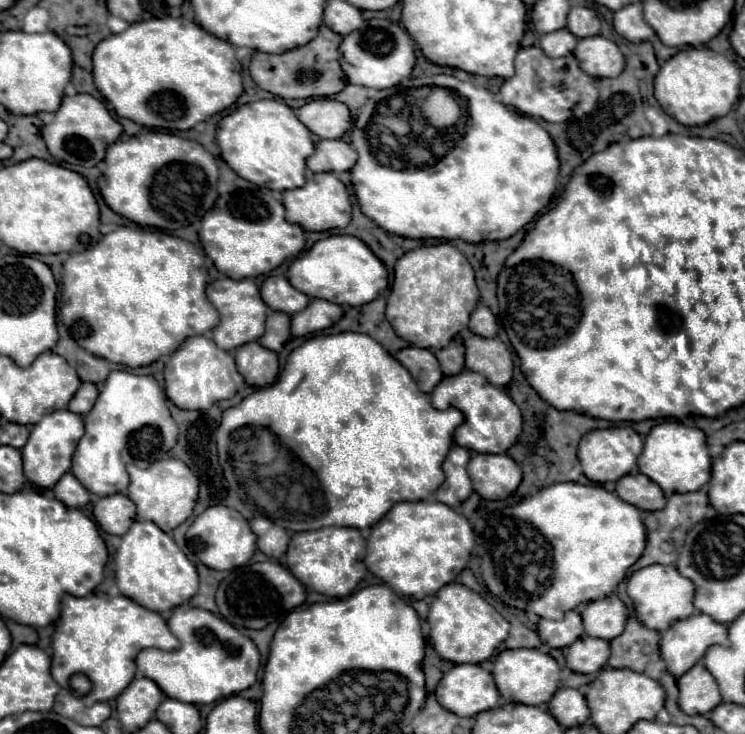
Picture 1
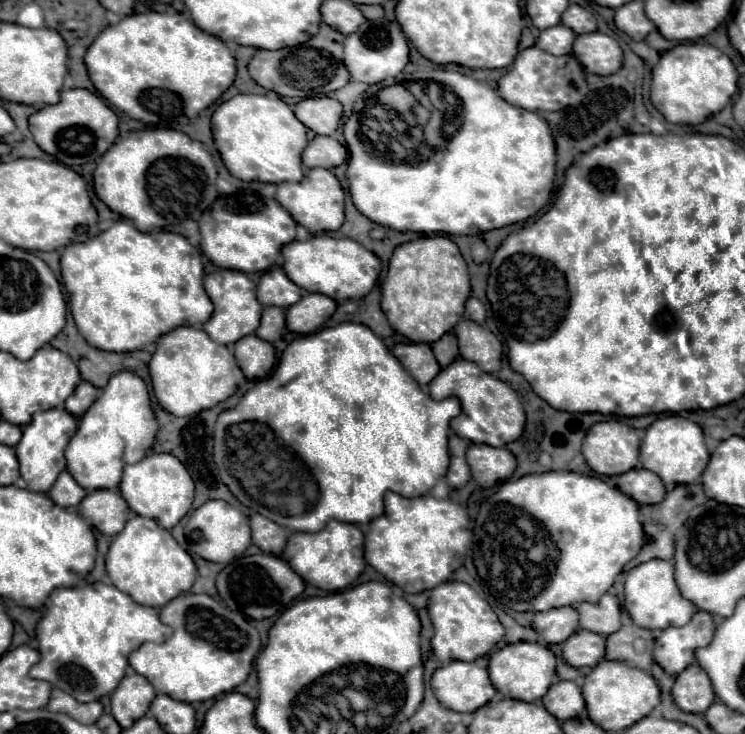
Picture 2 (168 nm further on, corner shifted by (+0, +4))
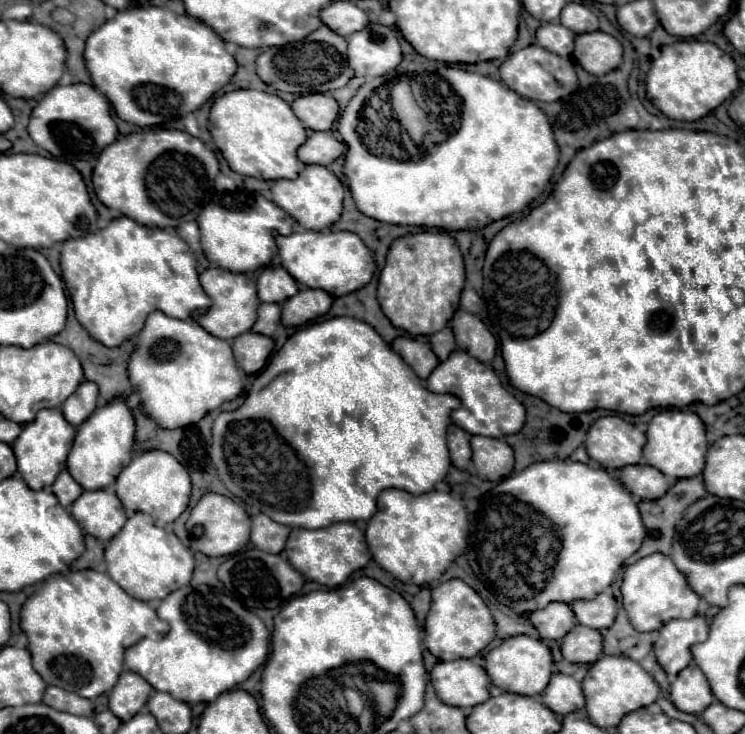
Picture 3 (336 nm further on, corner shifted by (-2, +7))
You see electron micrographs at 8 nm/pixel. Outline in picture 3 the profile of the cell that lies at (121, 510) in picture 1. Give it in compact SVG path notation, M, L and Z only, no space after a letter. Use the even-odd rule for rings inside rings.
M111 490L83 492L73 502L71 514L87 534L103 542L111 540L111 536L115 536L127 520L121 500Z

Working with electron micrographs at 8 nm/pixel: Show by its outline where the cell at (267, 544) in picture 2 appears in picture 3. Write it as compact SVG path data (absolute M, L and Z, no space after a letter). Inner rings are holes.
M265 514L253 516L253 528L251 528L251 542L255 548L271 554L279 554L285 548L287 536L291 528L273 522Z

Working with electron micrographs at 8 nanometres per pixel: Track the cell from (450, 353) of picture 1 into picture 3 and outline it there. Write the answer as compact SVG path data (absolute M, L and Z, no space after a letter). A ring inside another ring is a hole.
M443 328L441 332L429 336L429 342L431 342L433 352L439 356L439 360L447 360L447 356L457 348L451 328Z

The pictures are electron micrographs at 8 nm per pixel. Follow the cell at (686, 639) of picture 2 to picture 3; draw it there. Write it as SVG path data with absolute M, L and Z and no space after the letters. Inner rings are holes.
M693 616L689 620L671 620L667 622L661 630L659 630L659 640L655 642L655 656L657 662L661 664L661 668L669 674L669 676L677 676L689 662L691 662L691 646L697 642L707 640L707 632L709 632L709 624L705 620L705 616Z

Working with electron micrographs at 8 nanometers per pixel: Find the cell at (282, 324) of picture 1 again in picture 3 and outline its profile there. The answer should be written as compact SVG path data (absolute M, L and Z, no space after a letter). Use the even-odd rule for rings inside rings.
M259 304L257 310L257 322L253 326L255 332L271 336L275 328L281 324L281 306L279 304Z

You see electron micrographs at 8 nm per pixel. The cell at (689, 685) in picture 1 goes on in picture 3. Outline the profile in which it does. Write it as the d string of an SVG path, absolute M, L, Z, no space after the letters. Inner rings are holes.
M695 662L679 672L677 680L671 684L671 702L683 712L701 716L703 710L713 702L713 698L715 696L707 684L707 678Z

